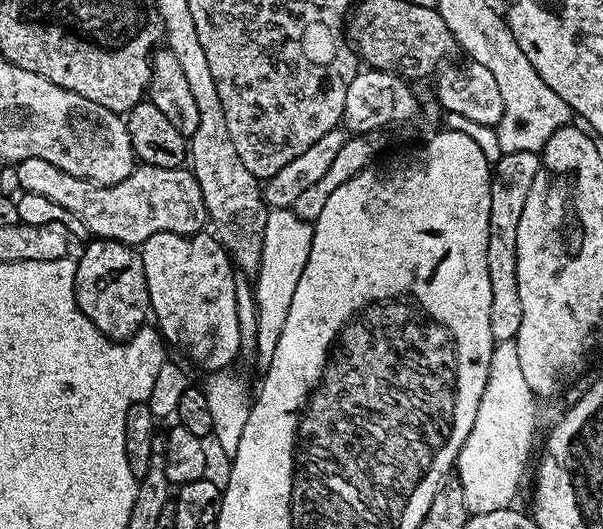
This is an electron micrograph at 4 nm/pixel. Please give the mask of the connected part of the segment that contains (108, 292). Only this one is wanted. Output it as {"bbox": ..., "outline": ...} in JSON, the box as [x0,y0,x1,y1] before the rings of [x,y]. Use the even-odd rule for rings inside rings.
{"bbox":[75,237,151,341],"outline":[[[96,237],[88,240],[82,246],[81,256],[75,261],[75,298],[81,307],[81,311],[101,331],[110,337],[112,341],[129,341],[131,336],[148,324],[151,313],[151,300],[149,299],[149,287],[145,283],[145,267],[143,266],[143,254],[138,248],[126,245],[113,239]]]}

